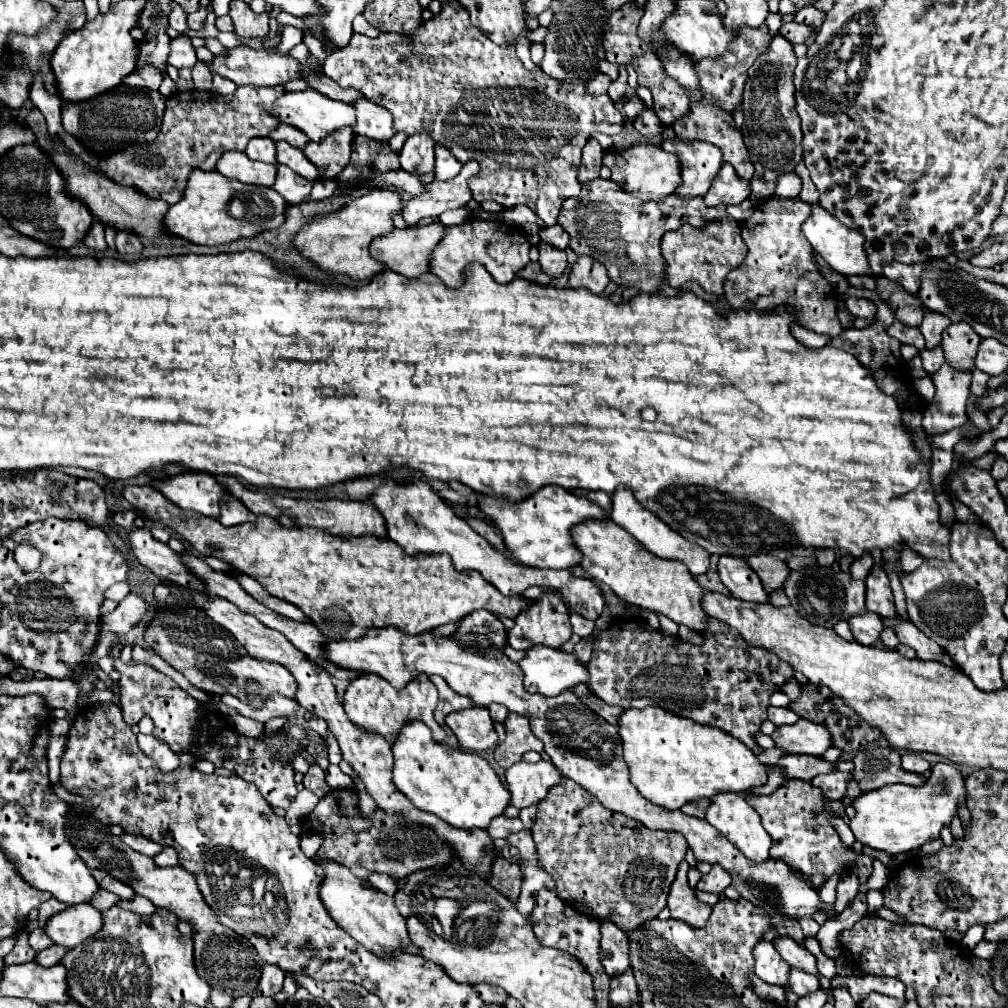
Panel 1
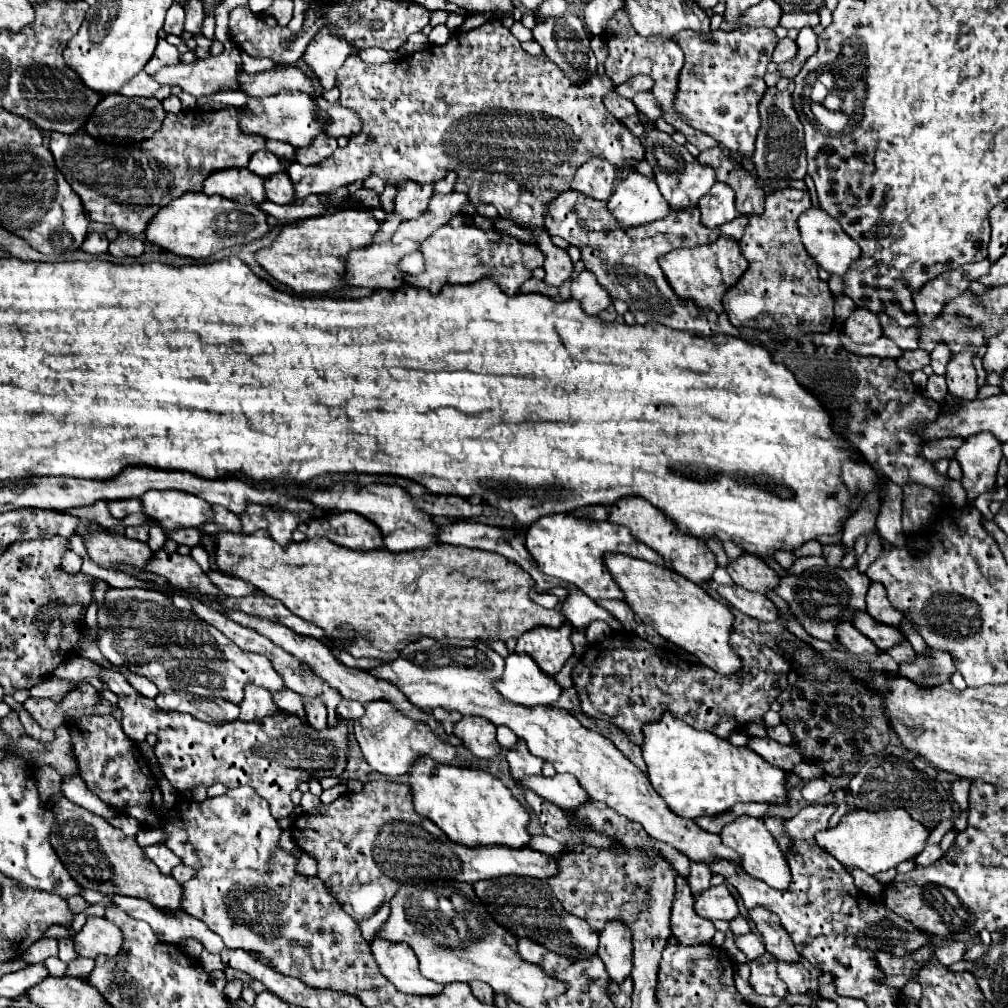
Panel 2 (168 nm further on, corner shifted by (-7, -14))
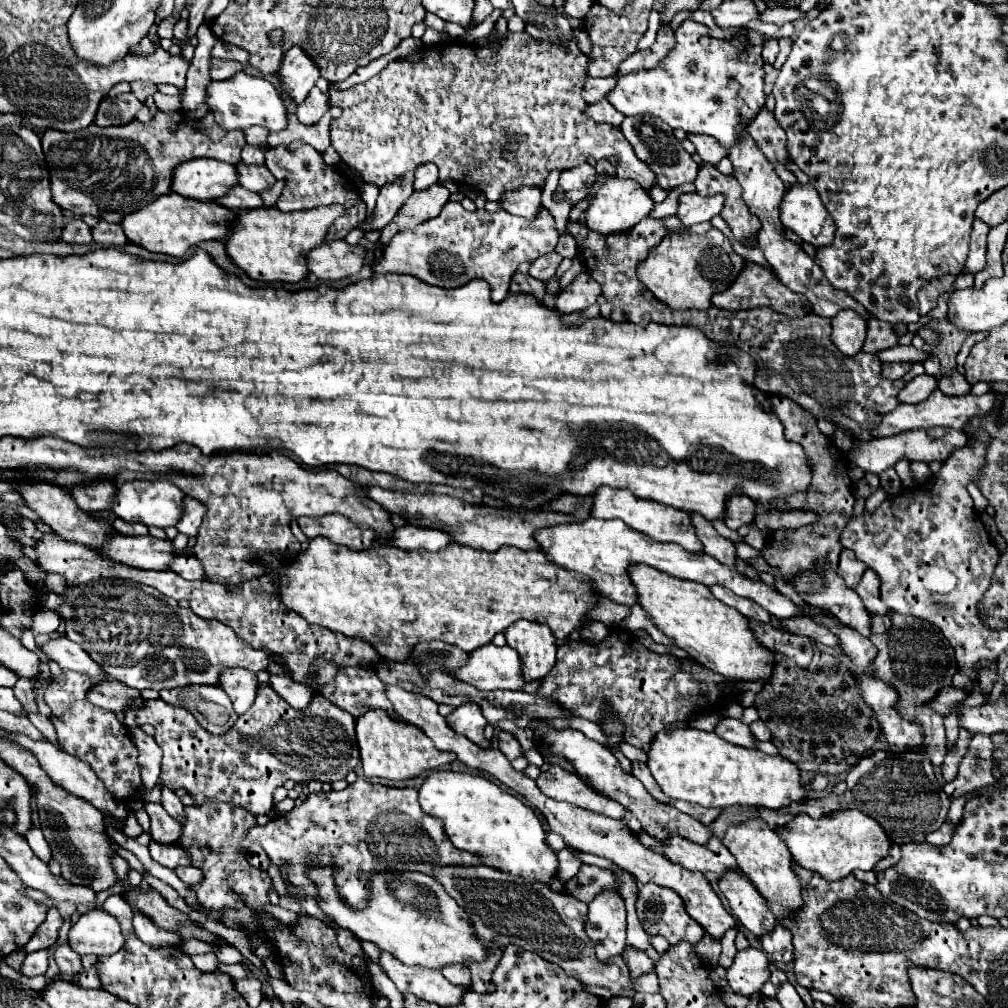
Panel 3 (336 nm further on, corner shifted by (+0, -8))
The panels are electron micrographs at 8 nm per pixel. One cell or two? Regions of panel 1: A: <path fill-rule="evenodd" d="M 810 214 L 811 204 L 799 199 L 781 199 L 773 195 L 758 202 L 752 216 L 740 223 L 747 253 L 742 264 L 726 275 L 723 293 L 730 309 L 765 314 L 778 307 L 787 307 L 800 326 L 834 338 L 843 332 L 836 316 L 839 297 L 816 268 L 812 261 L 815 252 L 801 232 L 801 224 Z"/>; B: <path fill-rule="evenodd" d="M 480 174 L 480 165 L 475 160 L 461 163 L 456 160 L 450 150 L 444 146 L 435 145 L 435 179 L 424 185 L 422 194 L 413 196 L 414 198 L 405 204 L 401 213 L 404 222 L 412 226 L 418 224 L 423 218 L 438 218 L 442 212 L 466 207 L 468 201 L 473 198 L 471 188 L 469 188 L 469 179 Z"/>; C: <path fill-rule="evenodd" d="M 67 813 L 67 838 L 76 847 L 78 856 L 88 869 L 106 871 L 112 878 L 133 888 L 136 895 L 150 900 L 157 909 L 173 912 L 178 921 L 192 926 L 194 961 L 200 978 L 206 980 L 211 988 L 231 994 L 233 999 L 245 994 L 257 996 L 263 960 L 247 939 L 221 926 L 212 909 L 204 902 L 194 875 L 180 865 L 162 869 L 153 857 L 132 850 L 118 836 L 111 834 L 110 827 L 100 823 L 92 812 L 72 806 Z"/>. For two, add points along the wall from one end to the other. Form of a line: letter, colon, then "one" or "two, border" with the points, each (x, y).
A: one
B: two, border (463, 163), (456, 175), (445, 180), (435, 179)
C: one

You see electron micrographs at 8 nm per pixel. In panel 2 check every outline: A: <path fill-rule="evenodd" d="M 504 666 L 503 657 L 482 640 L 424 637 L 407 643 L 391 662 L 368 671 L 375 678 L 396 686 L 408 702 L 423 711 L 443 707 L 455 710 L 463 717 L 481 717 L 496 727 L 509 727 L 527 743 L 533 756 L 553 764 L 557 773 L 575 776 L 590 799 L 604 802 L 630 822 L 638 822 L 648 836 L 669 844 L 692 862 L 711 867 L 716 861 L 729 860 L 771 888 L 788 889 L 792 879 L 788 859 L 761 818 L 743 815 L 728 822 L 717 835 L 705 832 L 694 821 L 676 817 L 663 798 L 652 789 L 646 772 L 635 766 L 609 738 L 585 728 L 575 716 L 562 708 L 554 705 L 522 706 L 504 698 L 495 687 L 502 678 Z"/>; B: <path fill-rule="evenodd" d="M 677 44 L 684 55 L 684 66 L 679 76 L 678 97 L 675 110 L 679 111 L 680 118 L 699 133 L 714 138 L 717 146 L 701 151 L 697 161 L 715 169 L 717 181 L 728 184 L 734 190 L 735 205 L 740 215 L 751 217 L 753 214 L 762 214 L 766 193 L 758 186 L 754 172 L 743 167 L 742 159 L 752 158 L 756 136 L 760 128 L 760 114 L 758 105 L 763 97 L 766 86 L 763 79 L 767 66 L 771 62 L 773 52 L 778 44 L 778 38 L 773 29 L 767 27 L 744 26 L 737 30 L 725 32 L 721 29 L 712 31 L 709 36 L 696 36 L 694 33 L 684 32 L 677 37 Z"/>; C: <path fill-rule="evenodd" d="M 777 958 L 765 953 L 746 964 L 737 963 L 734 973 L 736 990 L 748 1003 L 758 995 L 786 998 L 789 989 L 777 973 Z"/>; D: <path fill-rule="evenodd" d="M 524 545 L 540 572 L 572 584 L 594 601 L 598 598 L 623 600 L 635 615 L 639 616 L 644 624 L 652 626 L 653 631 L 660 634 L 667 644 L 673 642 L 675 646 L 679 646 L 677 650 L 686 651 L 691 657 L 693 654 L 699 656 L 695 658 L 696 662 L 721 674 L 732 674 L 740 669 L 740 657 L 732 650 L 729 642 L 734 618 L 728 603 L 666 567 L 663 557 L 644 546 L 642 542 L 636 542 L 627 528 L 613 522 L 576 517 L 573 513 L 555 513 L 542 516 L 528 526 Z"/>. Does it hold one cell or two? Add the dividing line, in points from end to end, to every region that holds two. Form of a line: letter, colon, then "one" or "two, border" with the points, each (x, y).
A: two, border (718, 834), (720, 841), (738, 855), (742, 866)
B: two, border (718, 145), (720, 144), (740, 164)
C: two, border (748, 963), (749, 985), (758, 994)
D: two, border (665, 567), (626, 553), (606, 552), (602, 556), (604, 566), (621, 592), (622, 599)

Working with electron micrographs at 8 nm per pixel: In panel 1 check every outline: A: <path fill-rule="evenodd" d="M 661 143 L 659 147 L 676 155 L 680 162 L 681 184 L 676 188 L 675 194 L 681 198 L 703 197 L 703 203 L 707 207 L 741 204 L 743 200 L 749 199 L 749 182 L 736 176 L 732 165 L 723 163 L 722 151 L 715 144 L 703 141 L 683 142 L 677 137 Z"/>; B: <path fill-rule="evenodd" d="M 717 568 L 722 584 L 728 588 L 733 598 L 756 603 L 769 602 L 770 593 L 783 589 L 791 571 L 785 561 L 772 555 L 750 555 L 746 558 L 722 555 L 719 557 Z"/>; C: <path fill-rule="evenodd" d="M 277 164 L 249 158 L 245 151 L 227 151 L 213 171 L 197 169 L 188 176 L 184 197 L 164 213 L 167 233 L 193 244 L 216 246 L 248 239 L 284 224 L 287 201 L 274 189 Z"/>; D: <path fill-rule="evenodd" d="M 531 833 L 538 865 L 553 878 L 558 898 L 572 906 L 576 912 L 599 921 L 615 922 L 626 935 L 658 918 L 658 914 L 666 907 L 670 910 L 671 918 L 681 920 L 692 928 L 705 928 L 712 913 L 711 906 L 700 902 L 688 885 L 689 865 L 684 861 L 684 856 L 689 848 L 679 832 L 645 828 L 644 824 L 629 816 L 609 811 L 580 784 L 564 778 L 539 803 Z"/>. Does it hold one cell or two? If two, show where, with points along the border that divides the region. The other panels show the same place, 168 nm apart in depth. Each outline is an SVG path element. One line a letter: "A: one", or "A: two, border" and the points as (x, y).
A: two, border (723, 163), (712, 180), (703, 196)
B: two, border (745, 558), (744, 561), (755, 573), (768, 595)
C: two, border (213, 171), (218, 171), (223, 175), (238, 179), (244, 183), (272, 187)
D: two, border (683, 861), (677, 866), (674, 879), (669, 885), (666, 899), (667, 906)

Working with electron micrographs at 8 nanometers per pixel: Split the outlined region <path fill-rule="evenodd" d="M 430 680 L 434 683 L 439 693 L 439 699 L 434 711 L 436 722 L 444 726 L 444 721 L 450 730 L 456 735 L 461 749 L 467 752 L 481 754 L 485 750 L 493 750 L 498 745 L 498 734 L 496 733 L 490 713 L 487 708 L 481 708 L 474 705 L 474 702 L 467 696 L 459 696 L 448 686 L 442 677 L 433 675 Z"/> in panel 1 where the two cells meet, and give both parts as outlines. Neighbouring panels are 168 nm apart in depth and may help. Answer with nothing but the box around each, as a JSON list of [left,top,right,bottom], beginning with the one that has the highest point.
[[430,675,474,726],[445,705,499,754]]

